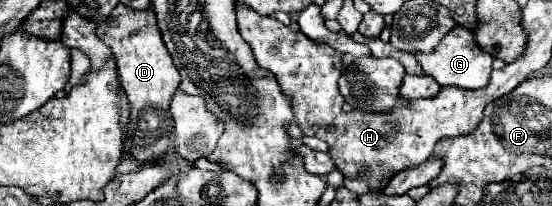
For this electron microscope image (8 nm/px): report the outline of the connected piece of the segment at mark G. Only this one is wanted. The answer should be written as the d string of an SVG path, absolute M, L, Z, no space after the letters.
M455 26L451 32L445 34L445 38L437 44L437 50L433 52L417 52L415 54L417 64L421 66L423 74L433 76L441 86L457 86L465 90L483 88L489 82L491 74L491 62L495 56L479 50L479 46L473 40L473 32L461 26Z

